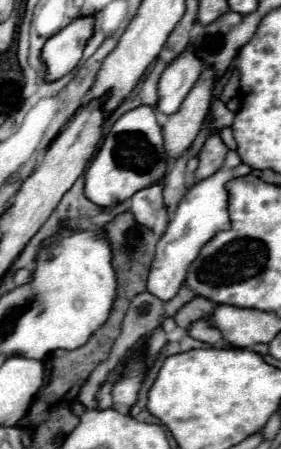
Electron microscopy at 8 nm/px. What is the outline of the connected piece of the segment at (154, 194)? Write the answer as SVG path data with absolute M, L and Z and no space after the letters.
M156 182L144 190L138 190L130 198L130 212L134 214L134 220L140 226L152 228L154 226L154 216L160 208L164 208L164 198L162 198L162 182Z

